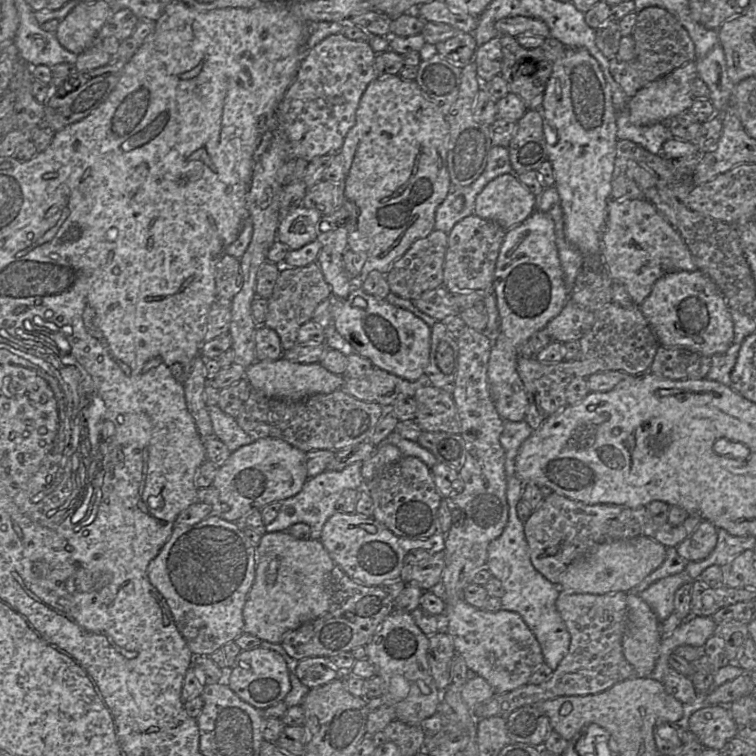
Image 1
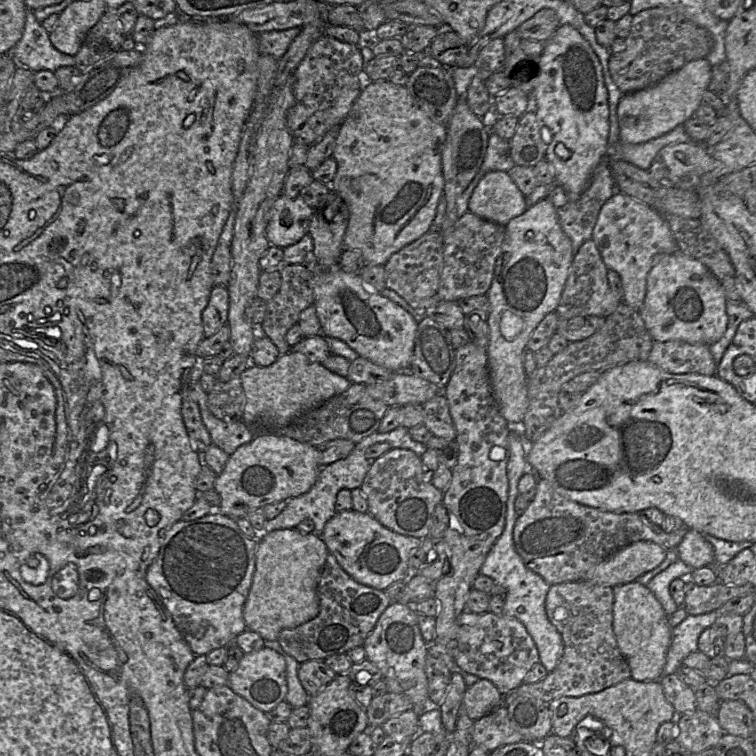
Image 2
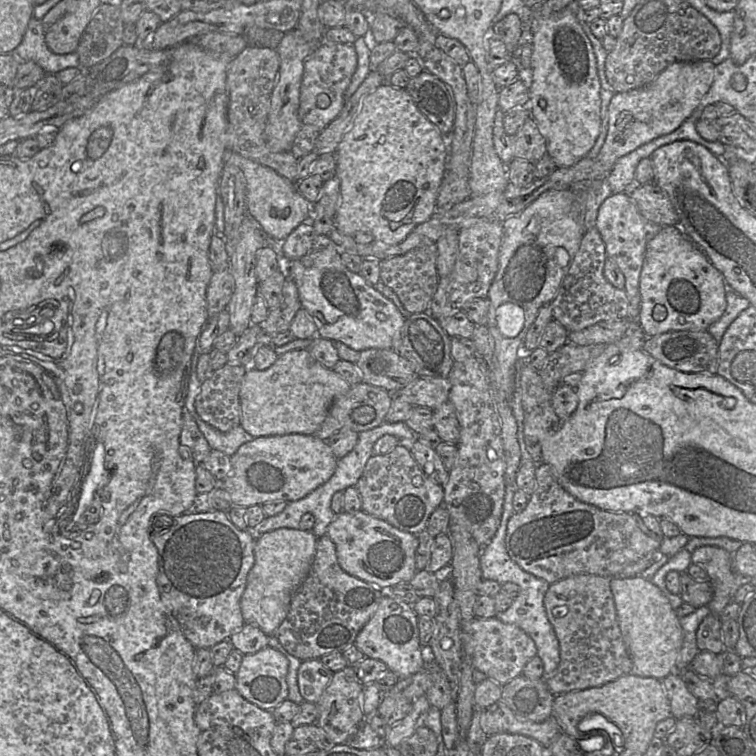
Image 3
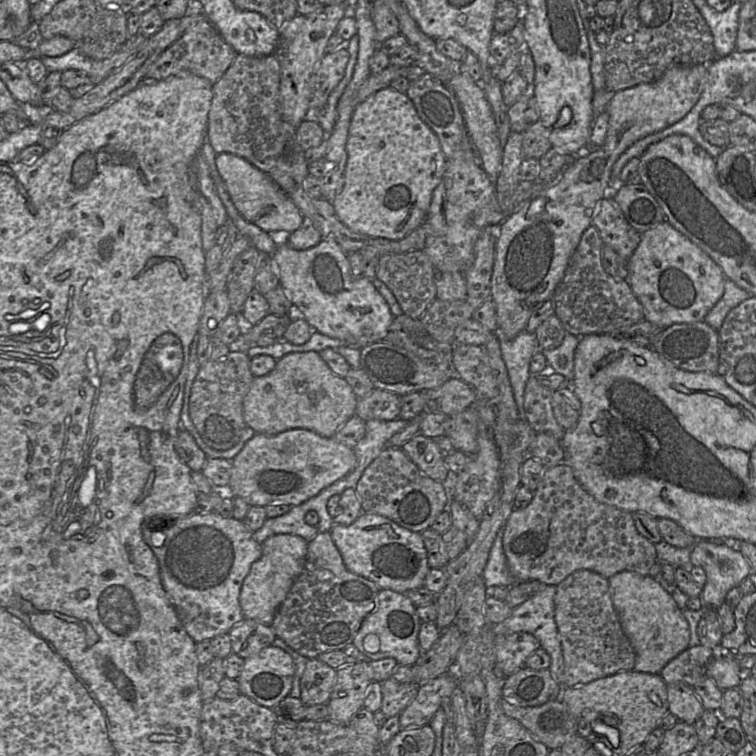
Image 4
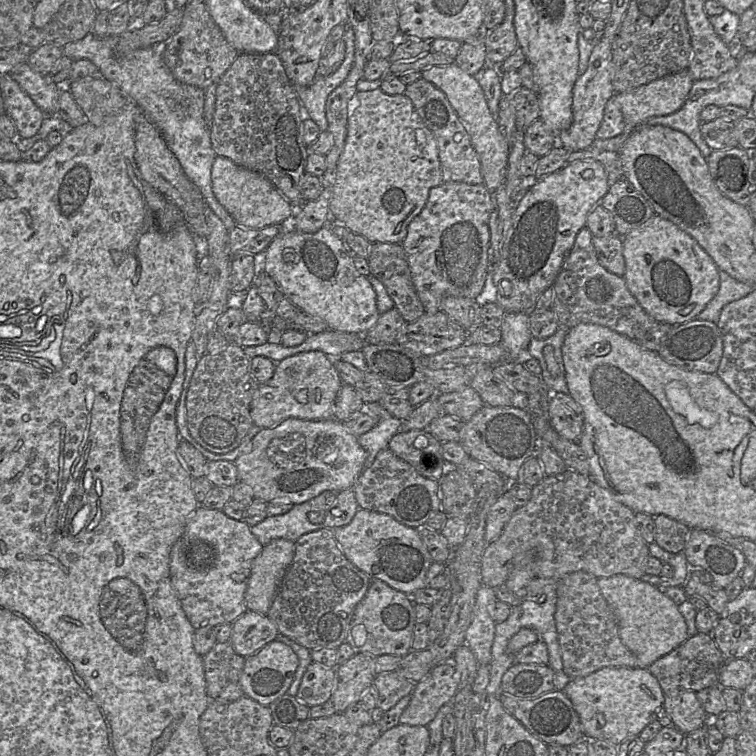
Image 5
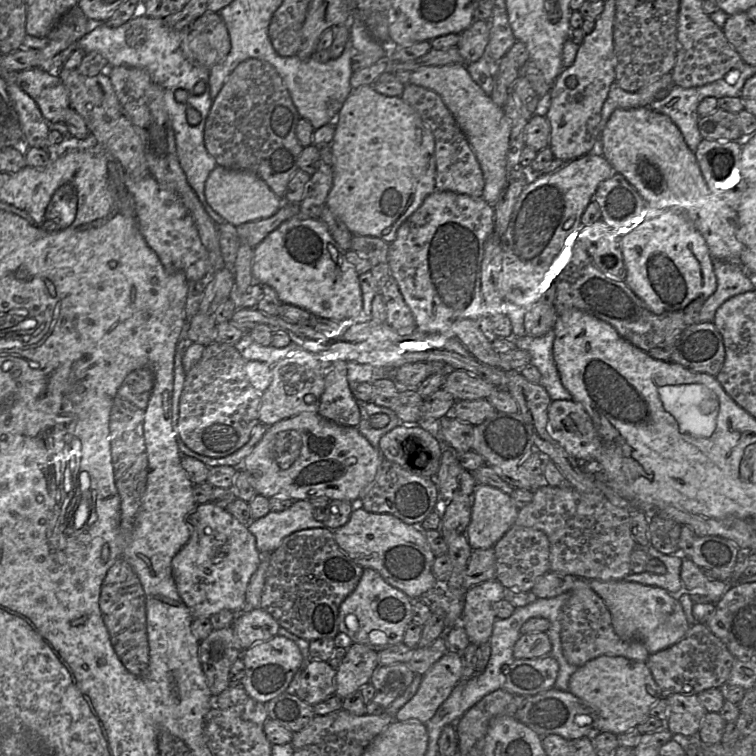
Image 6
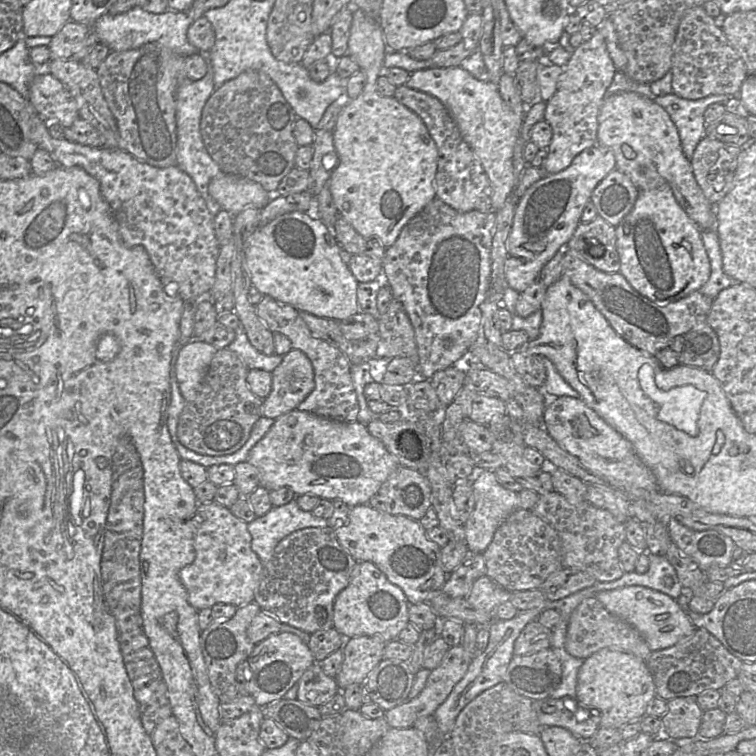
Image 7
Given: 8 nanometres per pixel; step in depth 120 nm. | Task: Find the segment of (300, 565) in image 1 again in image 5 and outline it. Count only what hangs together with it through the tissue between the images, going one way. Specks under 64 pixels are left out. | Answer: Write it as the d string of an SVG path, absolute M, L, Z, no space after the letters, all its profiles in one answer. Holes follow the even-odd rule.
M281 538L262 548L248 578L244 596L247 610L267 615L294 553L295 542Z

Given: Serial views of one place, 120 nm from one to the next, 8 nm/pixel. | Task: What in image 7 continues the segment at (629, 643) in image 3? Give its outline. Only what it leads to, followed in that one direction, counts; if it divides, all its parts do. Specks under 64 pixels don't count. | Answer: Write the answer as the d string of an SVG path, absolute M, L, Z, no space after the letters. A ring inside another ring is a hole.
M632 585L615 590L605 590L598 592L594 597L609 613L635 627L651 651L672 647L682 639L689 637L696 629L677 600L644 586Z

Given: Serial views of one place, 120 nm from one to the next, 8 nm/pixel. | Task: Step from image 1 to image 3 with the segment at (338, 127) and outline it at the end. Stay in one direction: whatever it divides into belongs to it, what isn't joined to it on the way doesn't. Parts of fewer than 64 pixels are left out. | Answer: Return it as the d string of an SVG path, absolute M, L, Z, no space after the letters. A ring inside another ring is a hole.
M325 41L321 42L316 47L304 63L304 71L300 86L298 116L303 125L312 125L321 132L341 113L346 103L344 94L351 82L351 78L356 71L356 68L357 53L353 44L328 43ZM321 94L325 94L329 97L330 103L326 108L320 108L317 105L317 97Z

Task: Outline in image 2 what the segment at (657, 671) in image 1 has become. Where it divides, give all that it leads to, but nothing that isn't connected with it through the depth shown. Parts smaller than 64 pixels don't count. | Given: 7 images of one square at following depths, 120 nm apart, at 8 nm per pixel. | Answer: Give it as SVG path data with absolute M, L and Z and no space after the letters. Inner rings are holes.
M716 611L700 615L688 614L679 625L672 629L662 677L675 673L683 665L683 660L698 650L699 636L705 629L711 627L716 619Z

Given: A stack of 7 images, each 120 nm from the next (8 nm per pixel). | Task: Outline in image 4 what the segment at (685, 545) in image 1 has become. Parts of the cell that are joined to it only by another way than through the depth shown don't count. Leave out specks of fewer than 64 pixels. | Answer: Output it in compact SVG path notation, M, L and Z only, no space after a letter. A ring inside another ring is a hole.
M695 540L690 560L705 571L706 583L699 598L707 609L717 610L725 602L728 591L752 573L740 551L709 540Z

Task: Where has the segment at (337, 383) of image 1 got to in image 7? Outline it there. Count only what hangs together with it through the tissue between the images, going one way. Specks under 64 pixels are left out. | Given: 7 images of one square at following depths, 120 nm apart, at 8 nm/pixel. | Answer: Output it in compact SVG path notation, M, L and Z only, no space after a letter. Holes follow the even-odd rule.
M299 349L283 355L272 374L272 390L263 400L261 416L277 419L297 409L315 387L314 370L310 359Z

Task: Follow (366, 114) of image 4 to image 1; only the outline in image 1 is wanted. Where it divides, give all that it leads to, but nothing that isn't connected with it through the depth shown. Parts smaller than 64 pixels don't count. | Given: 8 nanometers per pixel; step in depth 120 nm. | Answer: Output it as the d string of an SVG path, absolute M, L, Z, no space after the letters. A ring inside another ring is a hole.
M391 75L375 78L366 87L356 110L355 124L345 136L339 152L343 157L343 178L339 183L339 187L342 197L341 207L347 212L347 249L365 254L365 262L361 270L361 277L369 274L371 271L379 271L386 275L393 263L398 260L416 240L425 238L434 230L436 209L445 199L451 185L447 168L448 134L449 126L446 121L446 116L444 116L438 107L424 95L415 80L404 80L399 75Z

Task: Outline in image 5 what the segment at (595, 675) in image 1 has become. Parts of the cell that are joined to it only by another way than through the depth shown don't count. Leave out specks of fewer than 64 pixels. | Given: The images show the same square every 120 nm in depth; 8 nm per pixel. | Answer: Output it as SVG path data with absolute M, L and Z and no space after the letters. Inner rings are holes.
M576 571L556 580L555 623L566 675L574 679L605 667L638 668L637 658L621 642L617 619L599 589L598 578Z

